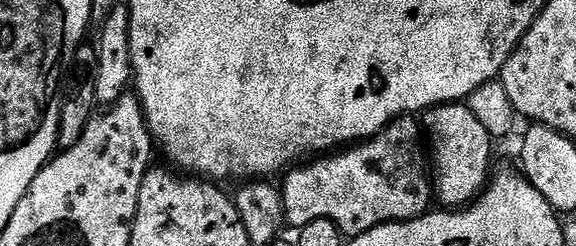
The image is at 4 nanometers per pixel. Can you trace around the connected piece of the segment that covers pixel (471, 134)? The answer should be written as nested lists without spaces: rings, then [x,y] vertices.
[[[467,104],[434,106],[422,118],[426,131],[426,146],[430,151],[430,174],[434,179],[434,194],[444,208],[463,208],[479,198],[487,186],[492,166],[494,140],[470,112]]]

